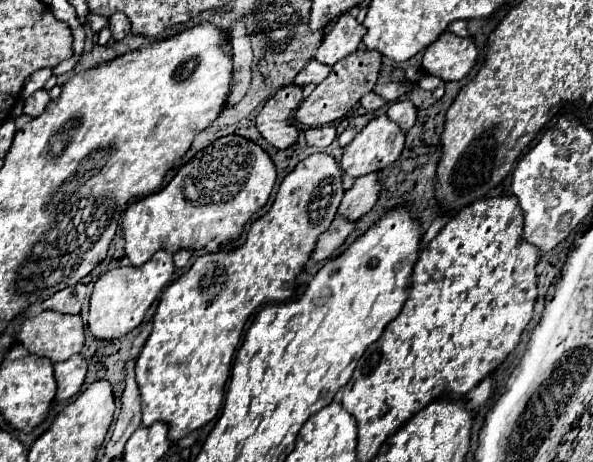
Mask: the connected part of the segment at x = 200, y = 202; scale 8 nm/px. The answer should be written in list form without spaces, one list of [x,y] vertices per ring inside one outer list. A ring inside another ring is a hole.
[[[239,135],[217,139],[183,165],[163,191],[127,207],[123,215],[127,259],[131,265],[141,267],[157,249],[169,253],[179,249],[219,249],[239,239],[249,219],[265,207],[275,179],[271,157],[257,143]]]

